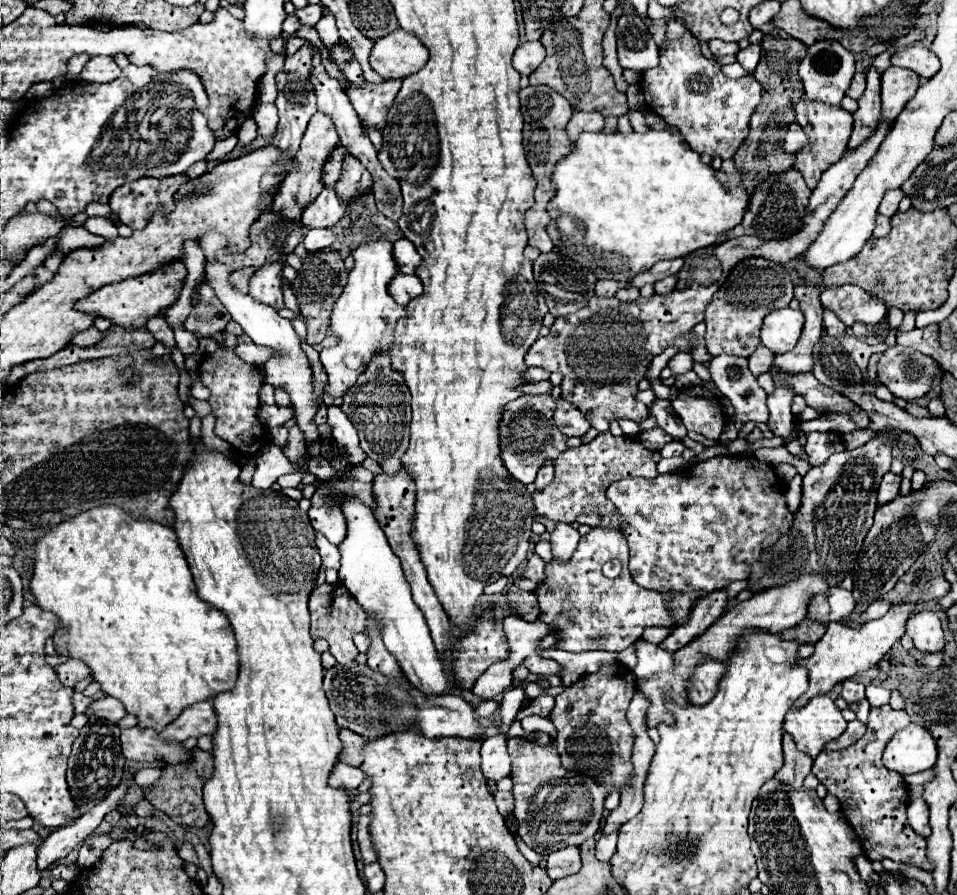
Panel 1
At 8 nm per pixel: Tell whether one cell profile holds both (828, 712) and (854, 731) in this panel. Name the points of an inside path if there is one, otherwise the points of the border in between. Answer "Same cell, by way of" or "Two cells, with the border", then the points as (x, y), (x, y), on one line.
Two cells, with the border (823, 750), (825, 744), (836, 740), (844, 733), (847, 723)

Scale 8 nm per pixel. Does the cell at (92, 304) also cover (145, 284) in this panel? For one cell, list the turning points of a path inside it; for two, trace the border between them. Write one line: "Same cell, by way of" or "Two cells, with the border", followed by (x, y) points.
Same cell, by way of (142, 288)

